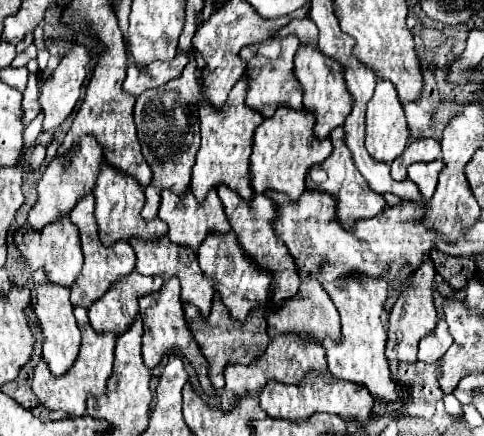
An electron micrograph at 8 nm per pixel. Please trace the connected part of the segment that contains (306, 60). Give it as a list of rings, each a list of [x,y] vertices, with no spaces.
[[[300,44],[294,64],[296,78],[304,86],[304,108],[316,116],[316,136],[326,138],[336,126],[342,126],[346,116],[352,112],[354,100],[344,80],[344,66],[338,60],[324,56],[314,44]]]

